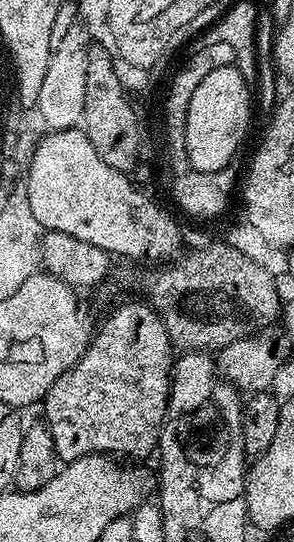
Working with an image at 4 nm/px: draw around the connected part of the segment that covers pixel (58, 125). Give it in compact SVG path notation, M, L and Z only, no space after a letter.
M75 21L64 35L61 45L53 50L49 59L46 77L43 78L42 89L39 90L36 113L48 125L50 131L61 131L80 127L84 121L86 104L86 70L89 69L91 55L91 37L81 21Z

